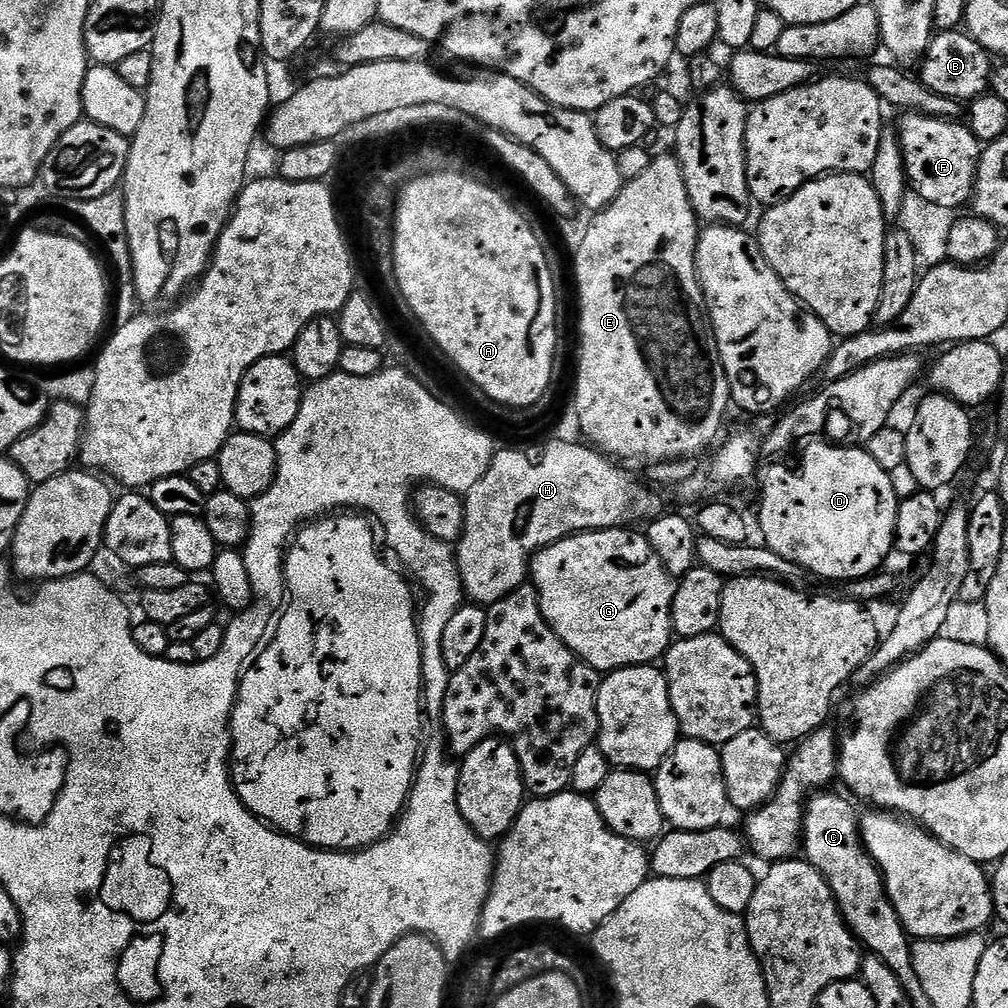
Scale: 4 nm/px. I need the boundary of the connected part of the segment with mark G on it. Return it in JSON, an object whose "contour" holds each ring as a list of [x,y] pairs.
{"contour":[[[621,526],[578,532],[546,546],[532,559],[530,583],[538,594],[545,622],[576,656],[581,656],[601,674],[617,672],[620,668],[655,665],[674,643],[672,603],[677,581],[652,549],[647,535],[632,530]]]}

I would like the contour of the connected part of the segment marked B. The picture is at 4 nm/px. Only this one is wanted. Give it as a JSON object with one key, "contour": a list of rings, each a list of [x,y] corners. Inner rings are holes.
{"contour":[[[964,30],[937,31],[919,65],[918,79],[930,90],[951,100],[971,102],[989,91],[992,82],[993,57]]]}

